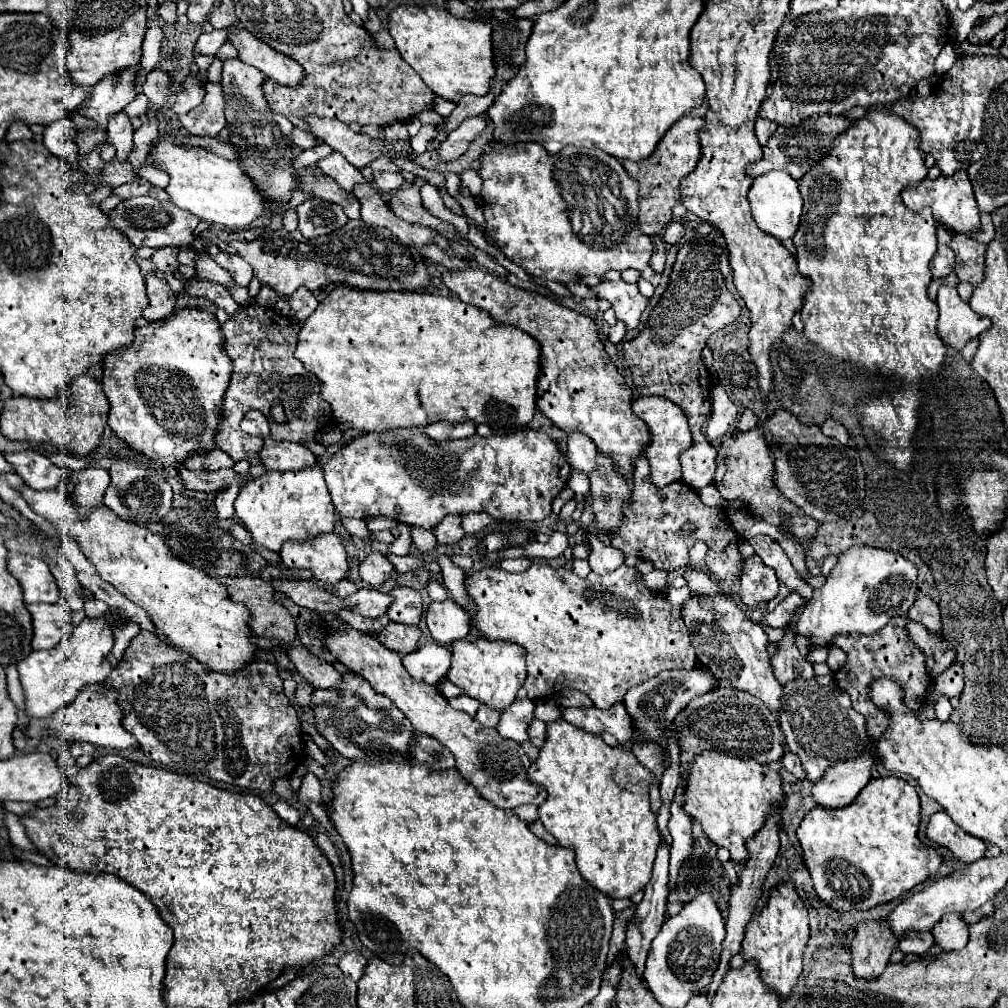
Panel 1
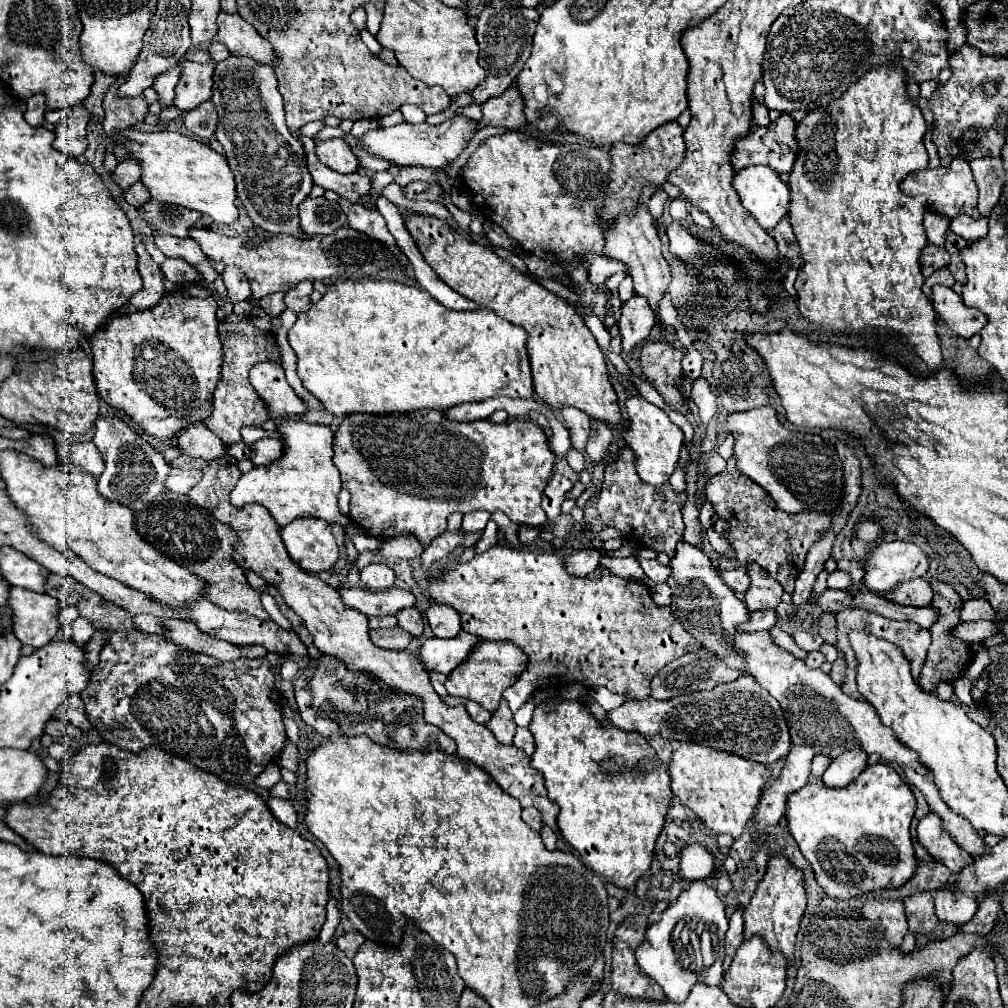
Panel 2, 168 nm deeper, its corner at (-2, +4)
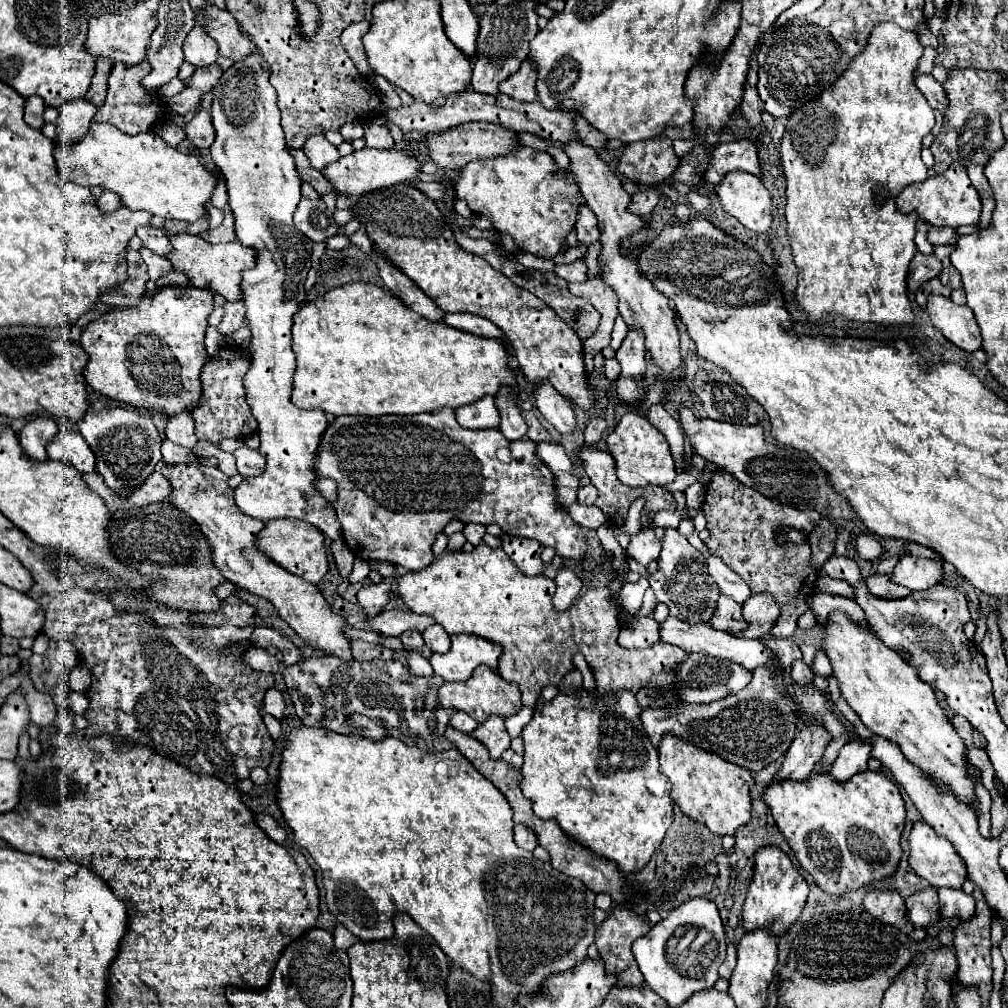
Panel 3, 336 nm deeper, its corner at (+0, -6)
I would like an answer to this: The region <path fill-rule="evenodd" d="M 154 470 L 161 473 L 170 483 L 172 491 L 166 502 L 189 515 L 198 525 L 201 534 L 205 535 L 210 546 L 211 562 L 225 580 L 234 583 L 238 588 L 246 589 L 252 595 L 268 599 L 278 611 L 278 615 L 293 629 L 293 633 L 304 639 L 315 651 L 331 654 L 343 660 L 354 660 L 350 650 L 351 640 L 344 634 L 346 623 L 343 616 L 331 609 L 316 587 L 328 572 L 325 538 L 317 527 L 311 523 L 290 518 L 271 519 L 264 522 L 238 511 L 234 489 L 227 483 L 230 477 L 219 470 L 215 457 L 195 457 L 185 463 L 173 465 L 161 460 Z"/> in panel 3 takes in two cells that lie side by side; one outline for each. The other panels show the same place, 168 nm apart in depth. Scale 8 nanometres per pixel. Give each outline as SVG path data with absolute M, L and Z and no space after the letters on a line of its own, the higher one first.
M195 457L185 463L170 465L159 461L155 471L170 483L172 491L166 502L183 511L198 525L210 546L210 558L225 580L252 595L268 599L278 615L288 623L293 633L304 639L315 651L331 654L343 660L354 660L351 640L344 634L346 623L341 614L333 611L317 587L305 579L289 573L257 549L256 536L264 521L238 511L234 489L228 486L225 473L218 468L215 457Z
M290 518L271 519L264 522L264 527L259 530L256 544L257 549L271 561L316 586L328 572L328 556L324 539L323 533L311 523Z

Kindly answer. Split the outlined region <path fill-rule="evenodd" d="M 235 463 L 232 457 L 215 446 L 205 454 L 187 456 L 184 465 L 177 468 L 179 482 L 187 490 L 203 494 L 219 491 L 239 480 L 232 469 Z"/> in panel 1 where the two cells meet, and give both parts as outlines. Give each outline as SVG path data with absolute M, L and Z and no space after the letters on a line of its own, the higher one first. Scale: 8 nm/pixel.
M215 446L213 450L209 450L205 454L187 456L184 461L184 466L190 470L212 472L221 468L232 468L235 463L236 461L232 457L229 457L227 453Z
M180 465L177 469L179 482L183 488L203 494L219 491L224 486L230 486L239 480L232 468L221 468L217 471L207 472L205 470L190 470L184 465Z

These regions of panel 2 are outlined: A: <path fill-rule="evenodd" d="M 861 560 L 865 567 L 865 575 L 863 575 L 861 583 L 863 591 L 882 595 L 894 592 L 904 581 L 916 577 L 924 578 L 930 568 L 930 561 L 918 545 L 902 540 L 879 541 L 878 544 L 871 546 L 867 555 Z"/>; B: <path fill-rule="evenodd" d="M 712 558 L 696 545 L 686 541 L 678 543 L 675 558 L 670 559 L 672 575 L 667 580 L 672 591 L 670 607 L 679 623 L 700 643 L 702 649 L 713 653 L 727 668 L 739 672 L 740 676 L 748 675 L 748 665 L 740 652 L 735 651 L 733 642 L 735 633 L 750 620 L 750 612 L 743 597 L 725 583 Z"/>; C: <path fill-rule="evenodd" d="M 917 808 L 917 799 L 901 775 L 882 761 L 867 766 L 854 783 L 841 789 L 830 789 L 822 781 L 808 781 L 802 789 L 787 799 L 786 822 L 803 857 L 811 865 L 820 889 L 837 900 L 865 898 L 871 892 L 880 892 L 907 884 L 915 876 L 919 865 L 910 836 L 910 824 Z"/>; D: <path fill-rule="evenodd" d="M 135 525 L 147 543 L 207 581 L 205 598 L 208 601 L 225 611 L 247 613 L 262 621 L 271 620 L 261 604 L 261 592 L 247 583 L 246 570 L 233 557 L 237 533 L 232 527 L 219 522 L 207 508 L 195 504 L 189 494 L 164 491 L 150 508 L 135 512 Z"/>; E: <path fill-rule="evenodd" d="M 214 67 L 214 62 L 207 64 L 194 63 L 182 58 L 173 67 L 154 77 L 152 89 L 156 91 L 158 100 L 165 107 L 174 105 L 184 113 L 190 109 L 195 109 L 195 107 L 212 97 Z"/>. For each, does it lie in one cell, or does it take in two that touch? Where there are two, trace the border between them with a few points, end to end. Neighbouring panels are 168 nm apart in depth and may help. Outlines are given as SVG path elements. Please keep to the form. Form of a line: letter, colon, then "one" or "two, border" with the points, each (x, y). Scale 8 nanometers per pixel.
A: one
B: one
C: one
D: one
E: two, border (187, 60), (181, 66), (180, 77), (174, 87), (174, 104)

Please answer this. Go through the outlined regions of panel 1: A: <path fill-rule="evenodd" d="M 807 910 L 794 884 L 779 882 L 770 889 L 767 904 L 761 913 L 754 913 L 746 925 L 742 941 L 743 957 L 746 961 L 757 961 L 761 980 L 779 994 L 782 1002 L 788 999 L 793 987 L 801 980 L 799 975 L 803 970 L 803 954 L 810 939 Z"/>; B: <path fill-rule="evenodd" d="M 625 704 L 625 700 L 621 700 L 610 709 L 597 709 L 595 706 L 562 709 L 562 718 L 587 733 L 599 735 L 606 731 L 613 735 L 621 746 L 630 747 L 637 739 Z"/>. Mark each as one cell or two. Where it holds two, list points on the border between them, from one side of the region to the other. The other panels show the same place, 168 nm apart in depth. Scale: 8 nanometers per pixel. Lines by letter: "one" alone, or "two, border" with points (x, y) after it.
A: one
B: one

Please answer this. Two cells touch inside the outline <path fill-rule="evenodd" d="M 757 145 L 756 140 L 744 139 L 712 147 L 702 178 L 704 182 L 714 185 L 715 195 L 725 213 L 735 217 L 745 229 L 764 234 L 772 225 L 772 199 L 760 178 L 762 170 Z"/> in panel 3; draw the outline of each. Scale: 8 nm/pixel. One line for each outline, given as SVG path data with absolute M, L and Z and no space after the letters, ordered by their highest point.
M747 140L721 143L712 147L709 164L704 169L704 182L718 185L731 171L745 171L756 177L762 175L757 150L758 141Z
M731 171L714 185L714 191L723 211L735 217L745 229L764 234L771 227L772 199L760 177Z

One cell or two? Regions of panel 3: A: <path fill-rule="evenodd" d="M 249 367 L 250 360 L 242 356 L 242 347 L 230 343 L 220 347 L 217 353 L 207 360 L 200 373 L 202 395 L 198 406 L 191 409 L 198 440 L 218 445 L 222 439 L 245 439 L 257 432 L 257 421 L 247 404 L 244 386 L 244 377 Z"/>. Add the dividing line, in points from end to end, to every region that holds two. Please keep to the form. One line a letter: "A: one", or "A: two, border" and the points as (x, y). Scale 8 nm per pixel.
A: one

